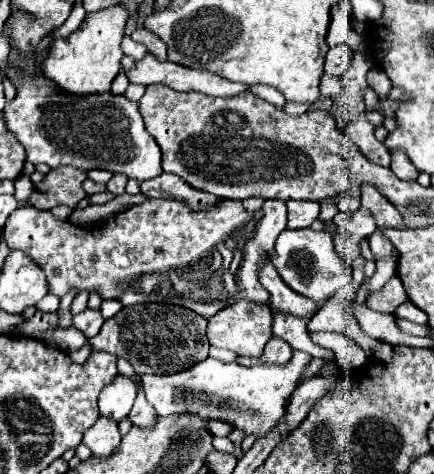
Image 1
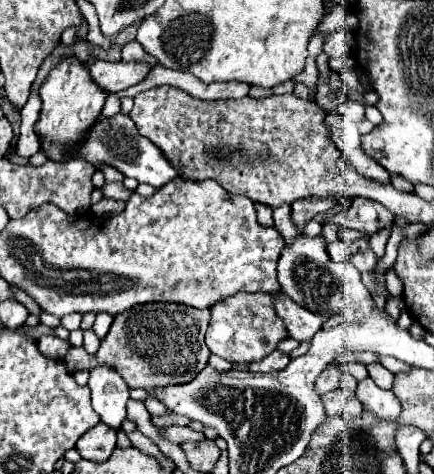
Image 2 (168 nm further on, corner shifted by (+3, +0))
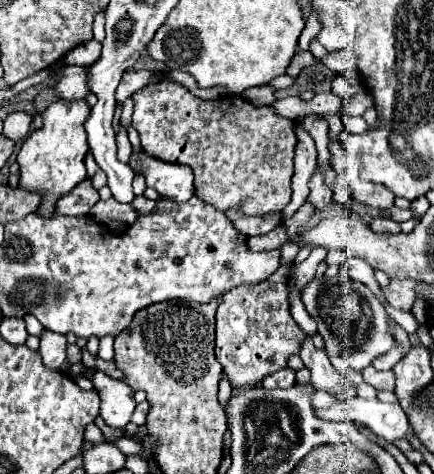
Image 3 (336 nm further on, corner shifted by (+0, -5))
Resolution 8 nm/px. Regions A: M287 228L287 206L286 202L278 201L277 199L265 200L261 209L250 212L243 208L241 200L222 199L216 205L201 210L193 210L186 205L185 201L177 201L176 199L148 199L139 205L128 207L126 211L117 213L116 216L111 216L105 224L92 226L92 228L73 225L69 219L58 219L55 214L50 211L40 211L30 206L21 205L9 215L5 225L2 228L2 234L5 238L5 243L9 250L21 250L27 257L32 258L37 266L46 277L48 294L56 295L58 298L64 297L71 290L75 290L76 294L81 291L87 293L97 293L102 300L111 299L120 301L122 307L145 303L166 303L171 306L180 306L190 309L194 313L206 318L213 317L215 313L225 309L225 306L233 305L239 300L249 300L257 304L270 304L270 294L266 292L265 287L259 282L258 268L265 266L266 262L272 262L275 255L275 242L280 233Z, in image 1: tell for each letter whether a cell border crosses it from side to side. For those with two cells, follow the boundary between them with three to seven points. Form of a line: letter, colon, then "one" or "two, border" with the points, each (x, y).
A: one

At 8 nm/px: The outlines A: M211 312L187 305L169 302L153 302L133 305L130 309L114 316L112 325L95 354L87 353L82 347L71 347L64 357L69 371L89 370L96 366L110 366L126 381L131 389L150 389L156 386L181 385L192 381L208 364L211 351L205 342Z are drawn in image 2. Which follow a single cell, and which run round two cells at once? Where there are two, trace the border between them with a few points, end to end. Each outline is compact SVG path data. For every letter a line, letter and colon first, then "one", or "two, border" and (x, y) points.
A: one

